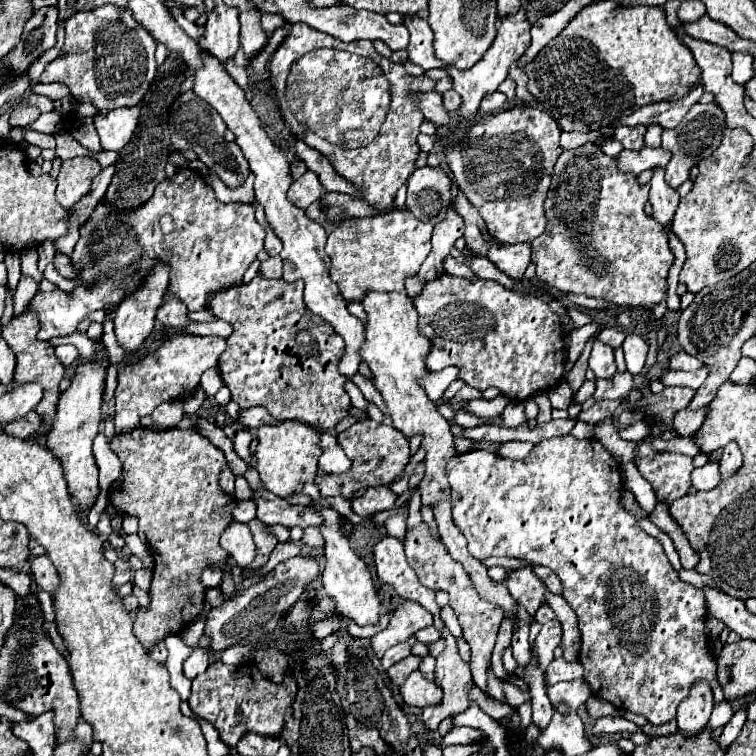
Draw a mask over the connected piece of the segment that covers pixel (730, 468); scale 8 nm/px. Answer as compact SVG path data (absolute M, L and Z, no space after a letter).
M729 442L721 454L721 476L723 478L733 476L741 468L741 462L743 462L743 458L741 458L741 450L739 450L737 442Z

